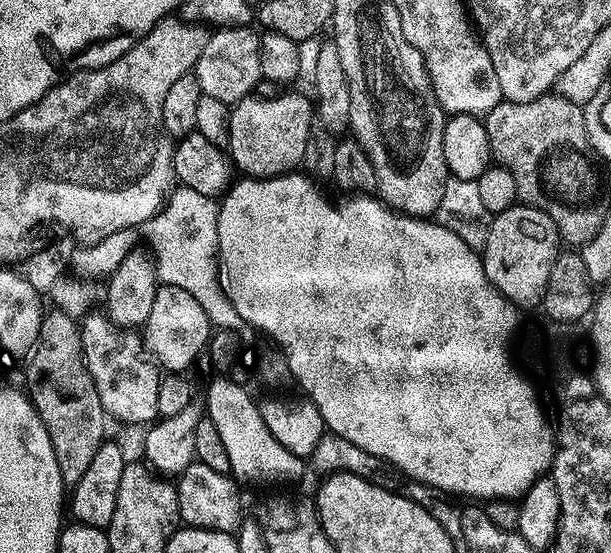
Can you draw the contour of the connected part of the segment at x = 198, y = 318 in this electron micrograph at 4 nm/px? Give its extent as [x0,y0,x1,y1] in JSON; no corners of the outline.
[141,284,213,374]

